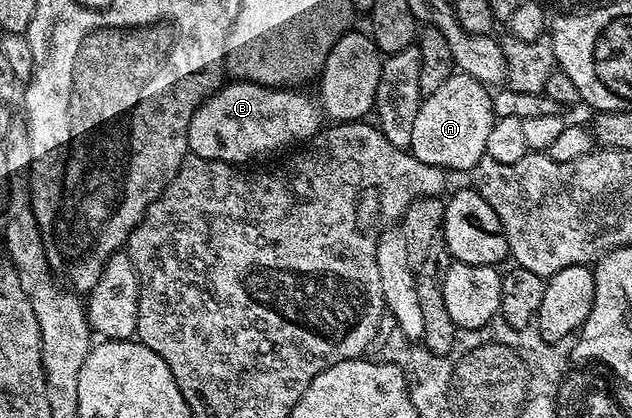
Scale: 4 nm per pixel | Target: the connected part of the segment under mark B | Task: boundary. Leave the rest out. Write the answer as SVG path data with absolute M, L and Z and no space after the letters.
M226 82L191 117L190 152L198 159L245 165L256 155L269 155L284 147L304 144L321 130L323 120L316 101L297 90L301 89L289 85L264 87L261 83Z

